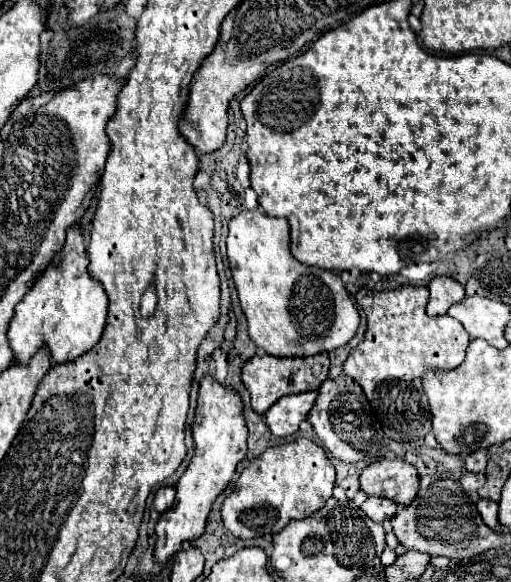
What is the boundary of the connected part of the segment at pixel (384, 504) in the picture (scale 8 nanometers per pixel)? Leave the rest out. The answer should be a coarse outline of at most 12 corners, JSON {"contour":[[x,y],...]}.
{"contour":[[368,497],[362,511],[376,523],[396,513],[396,503]]}

